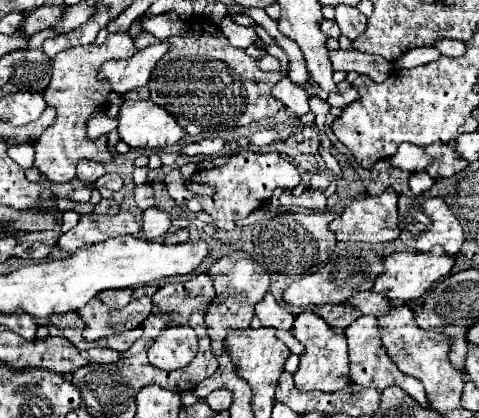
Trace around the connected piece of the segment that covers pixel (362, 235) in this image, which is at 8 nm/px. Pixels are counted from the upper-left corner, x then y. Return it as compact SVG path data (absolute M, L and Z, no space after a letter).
M389 187L377 197L363 197L353 199L345 211L329 225L329 229L335 233L337 241L361 241L361 243L387 243L395 241L399 237L397 227L397 193Z

